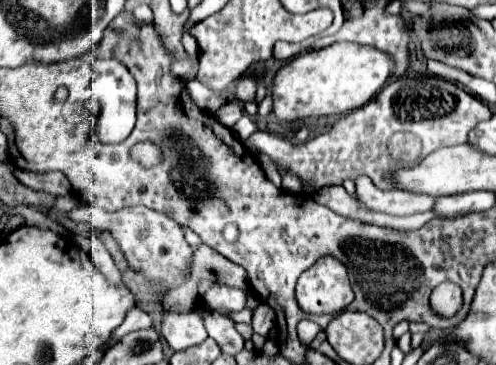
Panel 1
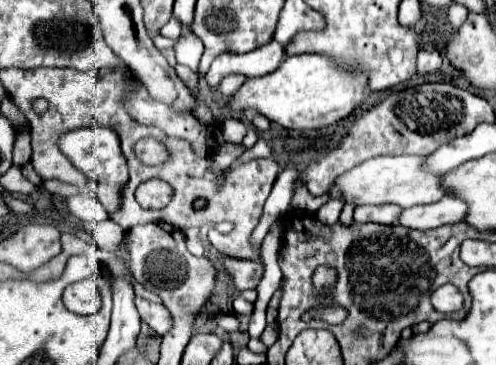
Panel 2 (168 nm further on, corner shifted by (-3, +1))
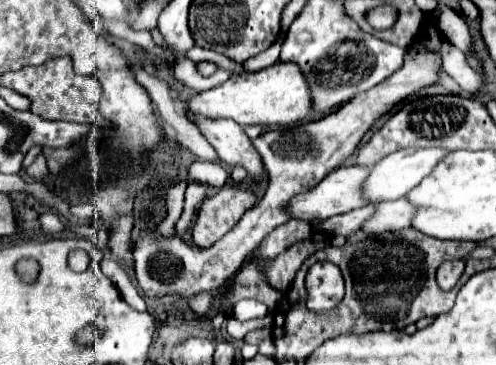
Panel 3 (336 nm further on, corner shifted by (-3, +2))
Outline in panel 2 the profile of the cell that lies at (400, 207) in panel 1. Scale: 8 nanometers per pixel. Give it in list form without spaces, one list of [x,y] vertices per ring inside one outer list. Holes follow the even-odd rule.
[[[356,206],[354,222],[376,222],[376,224],[396,224],[396,214],[400,214],[400,206]]]

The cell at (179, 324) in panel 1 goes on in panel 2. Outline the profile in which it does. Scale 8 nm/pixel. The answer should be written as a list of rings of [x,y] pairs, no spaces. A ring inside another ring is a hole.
[[[135,297],[135,305],[140,312],[142,322],[146,322],[150,328],[154,328],[160,336],[172,326],[172,316],[168,316],[168,312],[164,310],[162,304],[154,304],[148,300],[142,300],[141,297]]]

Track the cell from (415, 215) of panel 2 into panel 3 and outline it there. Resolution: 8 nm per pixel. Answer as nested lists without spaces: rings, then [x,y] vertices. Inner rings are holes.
[[[404,197],[400,201],[380,203],[376,205],[374,217],[364,223],[362,231],[372,235],[372,233],[382,233],[382,231],[406,229],[412,223],[412,213],[416,213],[416,209],[412,209],[412,205],[408,205]]]

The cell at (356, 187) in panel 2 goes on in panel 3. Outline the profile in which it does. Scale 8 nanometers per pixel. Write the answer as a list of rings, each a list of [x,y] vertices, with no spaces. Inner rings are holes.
[[[344,165],[334,169],[314,189],[294,197],[288,203],[288,215],[294,219],[312,221],[312,219],[328,219],[340,213],[348,213],[356,207],[368,205],[368,201],[364,201],[364,195],[360,193],[360,185],[364,183],[364,177],[368,177],[368,173],[370,173],[370,167],[360,167],[360,165]]]

